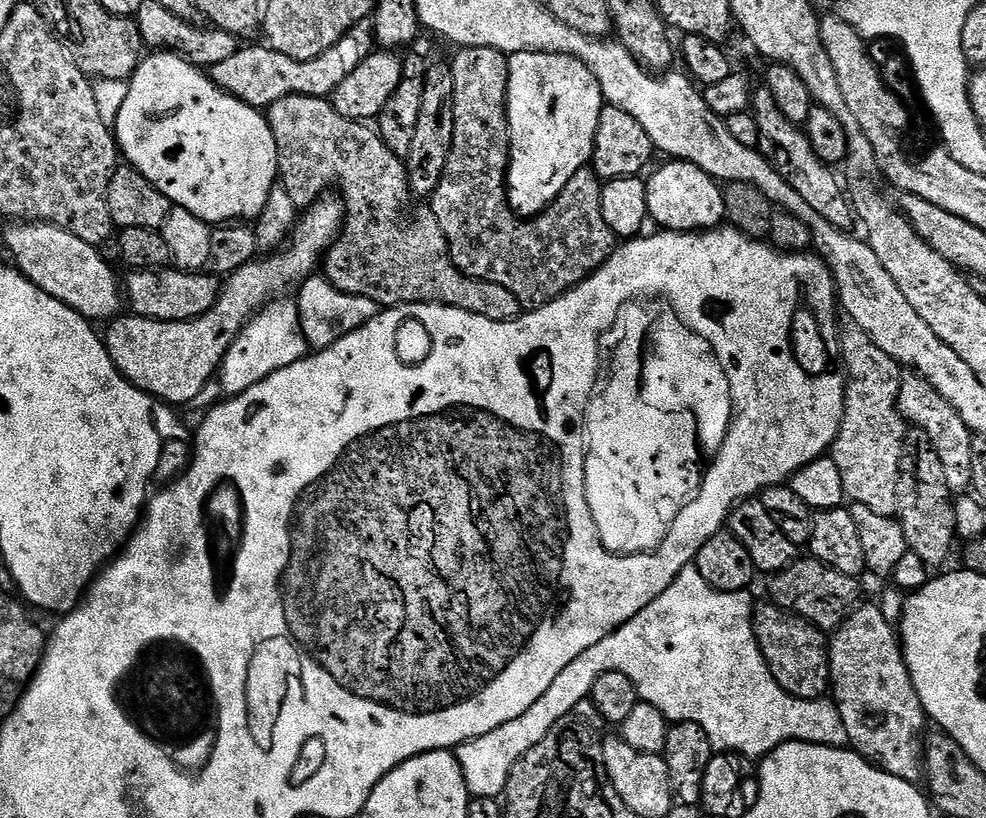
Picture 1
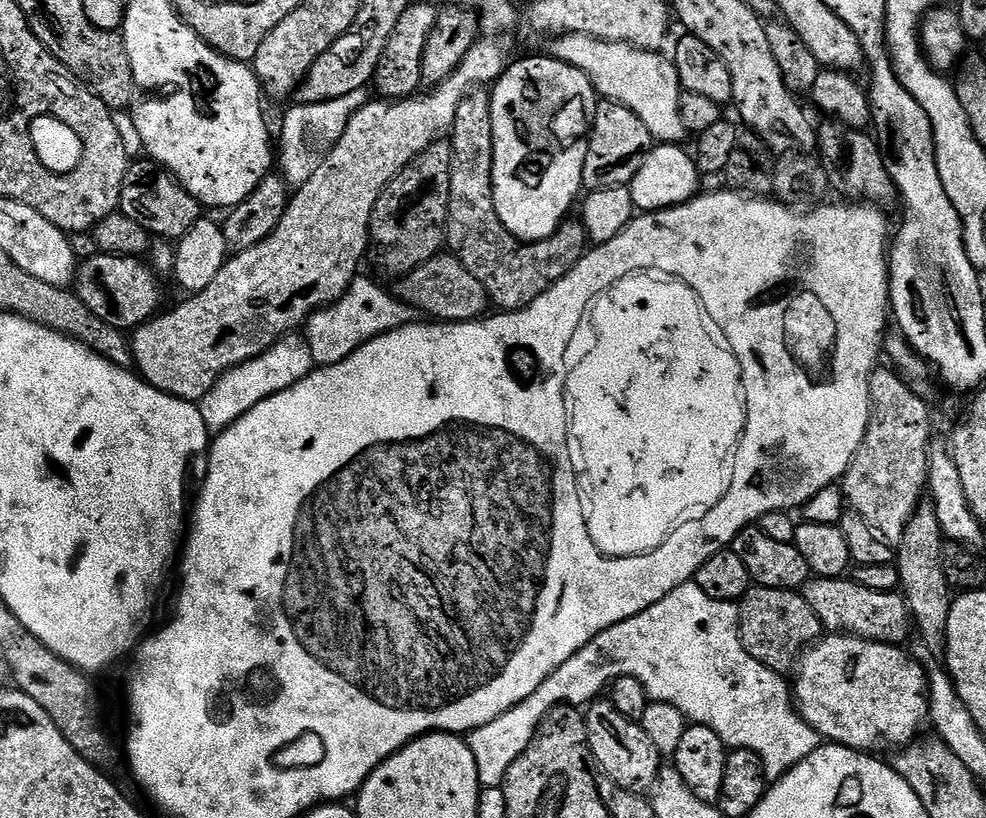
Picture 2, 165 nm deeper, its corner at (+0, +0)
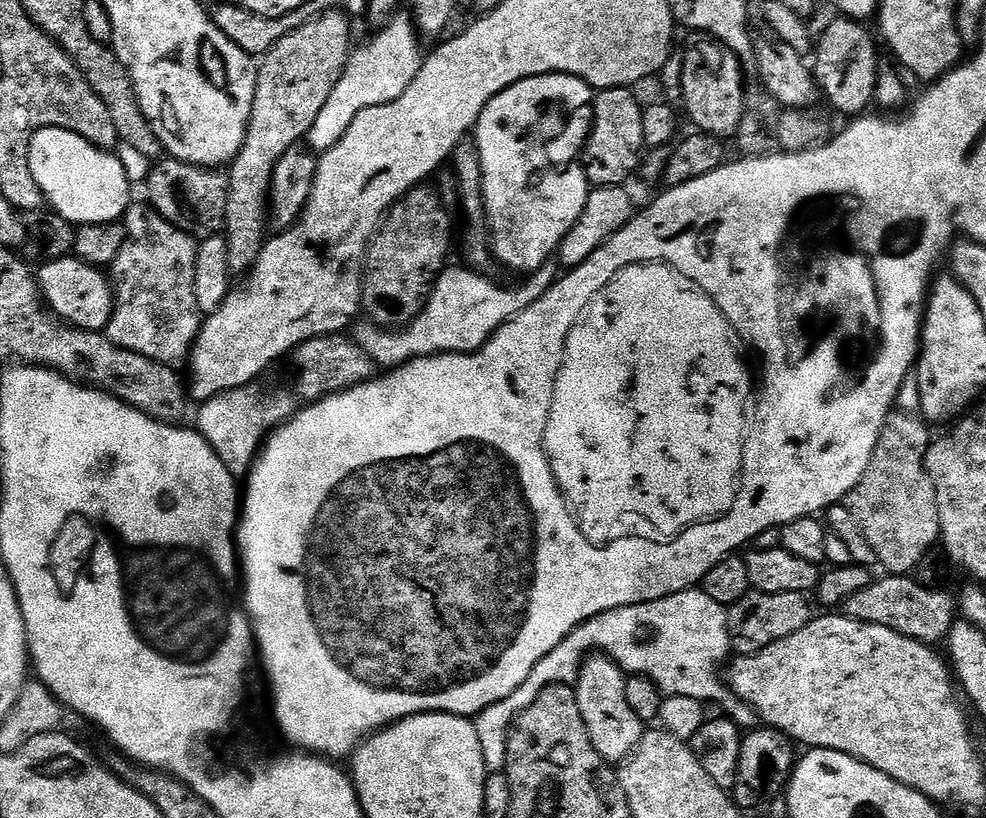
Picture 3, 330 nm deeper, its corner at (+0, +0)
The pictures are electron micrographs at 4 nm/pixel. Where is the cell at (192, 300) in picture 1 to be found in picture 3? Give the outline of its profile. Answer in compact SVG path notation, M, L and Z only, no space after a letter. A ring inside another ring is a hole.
M75 255L49 259L38 268L38 283L43 303L55 315L73 328L103 333L107 329L114 307L112 281L93 264L83 264Z

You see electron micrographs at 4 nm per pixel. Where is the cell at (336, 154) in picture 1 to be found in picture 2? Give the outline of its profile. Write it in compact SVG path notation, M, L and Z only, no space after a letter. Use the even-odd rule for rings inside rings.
M441 254L430 258L418 270L399 281L399 299L416 309L417 313L426 315L436 322L463 322L466 320L481 319L489 311L490 301L482 282L458 262L458 258L451 254Z

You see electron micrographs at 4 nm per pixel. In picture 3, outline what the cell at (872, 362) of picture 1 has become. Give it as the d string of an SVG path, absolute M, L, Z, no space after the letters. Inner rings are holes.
M903 410L893 411L891 416L886 418L886 422L882 426L882 434L878 438L878 446L874 446L874 454L870 458L870 466L866 466L866 474L862 474L862 478L858 482L858 486L854 486L854 490L850 490L850 494L845 496L843 503L850 510L850 514L854 514L854 522L858 522L862 534L866 534L866 542L870 542L870 546L874 546L874 554L876 555L876 563L882 569L885 568L885 573L888 574L912 574L915 573L918 562L922 562L922 558L930 549L937 547L939 536L942 536L940 527L940 515L938 514L938 502L936 501L936 487L932 481L931 474L926 470L926 454L930 443L929 425L925 423L919 415L906 412Z

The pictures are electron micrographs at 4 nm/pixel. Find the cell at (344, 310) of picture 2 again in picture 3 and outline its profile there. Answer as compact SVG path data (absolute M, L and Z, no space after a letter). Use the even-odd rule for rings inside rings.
M549 258L544 265L525 279L528 281L525 282L524 288L512 289L502 288L491 280L491 275L481 274L467 266L461 266L461 268L452 267L445 267L444 271L437 276L436 282L428 294L428 300L424 303L424 309L405 328L395 330L379 328L377 324L371 322L357 323L355 325L355 328L357 328L354 343L367 356L371 356L373 365L385 364L383 367L391 370L403 364L405 360L417 360L423 356L441 356L447 352L453 352L454 354L476 352L500 327L508 323L509 320L513 320L518 314L522 314L522 310L526 310L526 306L538 302L538 298L542 298L542 294L546 294L546 290L550 290L550 286L556 284L562 272L561 265L555 259Z

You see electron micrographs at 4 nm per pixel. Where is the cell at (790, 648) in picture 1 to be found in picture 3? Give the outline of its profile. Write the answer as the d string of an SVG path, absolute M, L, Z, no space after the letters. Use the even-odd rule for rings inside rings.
M749 592L744 599L727 609L728 637L732 643L732 652L736 656L749 656L766 650L766 646L774 646L774 642L782 642L782 638L790 638L790 634L798 634L798 630L802 630L802 626L806 626L814 618L814 611L808 605L808 600L809 597L803 592Z

